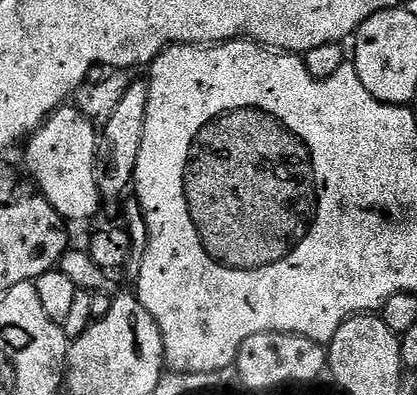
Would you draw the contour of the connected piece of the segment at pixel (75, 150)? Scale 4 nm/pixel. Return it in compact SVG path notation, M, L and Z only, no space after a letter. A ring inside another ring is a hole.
M62 105L24 144L24 170L28 178L40 187L47 201L51 201L51 205L66 221L89 219L103 206L95 170L98 142L99 131L93 120L77 110L76 106Z

